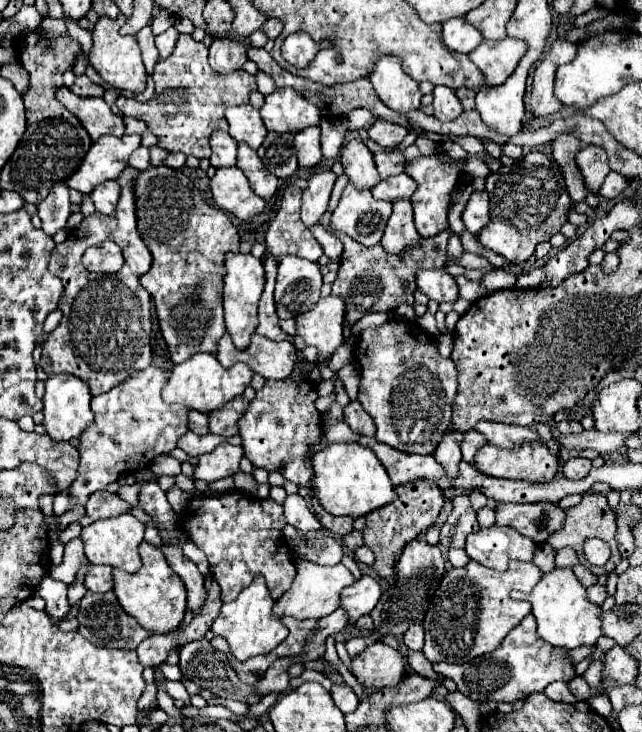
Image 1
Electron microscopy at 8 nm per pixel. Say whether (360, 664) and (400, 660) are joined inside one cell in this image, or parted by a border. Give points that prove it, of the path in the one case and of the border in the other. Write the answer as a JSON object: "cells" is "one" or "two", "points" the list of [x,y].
{"cells":"one","points":[[362,672]]}

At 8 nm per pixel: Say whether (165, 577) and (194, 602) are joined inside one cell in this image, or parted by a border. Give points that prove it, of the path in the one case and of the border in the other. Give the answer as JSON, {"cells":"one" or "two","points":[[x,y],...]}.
{"cells":"two","points":[[162,550],[167,564],[184,582],[187,591],[187,608]]}

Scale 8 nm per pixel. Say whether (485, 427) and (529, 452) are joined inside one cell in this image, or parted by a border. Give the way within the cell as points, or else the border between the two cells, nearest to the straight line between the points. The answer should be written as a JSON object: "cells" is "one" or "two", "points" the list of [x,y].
{"cells":"two","points":[[487,443],[503,447],[504,449],[513,449],[517,446],[520,446],[521,444],[524,444],[526,441],[533,442],[539,439]]}

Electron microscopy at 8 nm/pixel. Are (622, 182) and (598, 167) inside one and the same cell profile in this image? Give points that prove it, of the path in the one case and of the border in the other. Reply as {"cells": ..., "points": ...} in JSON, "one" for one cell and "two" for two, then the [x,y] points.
{"cells":"two","points":[[598,195],[598,191],[600,190],[600,187],[602,186],[602,183],[604,182],[606,175],[608,175],[608,173],[610,173],[611,170]]}

